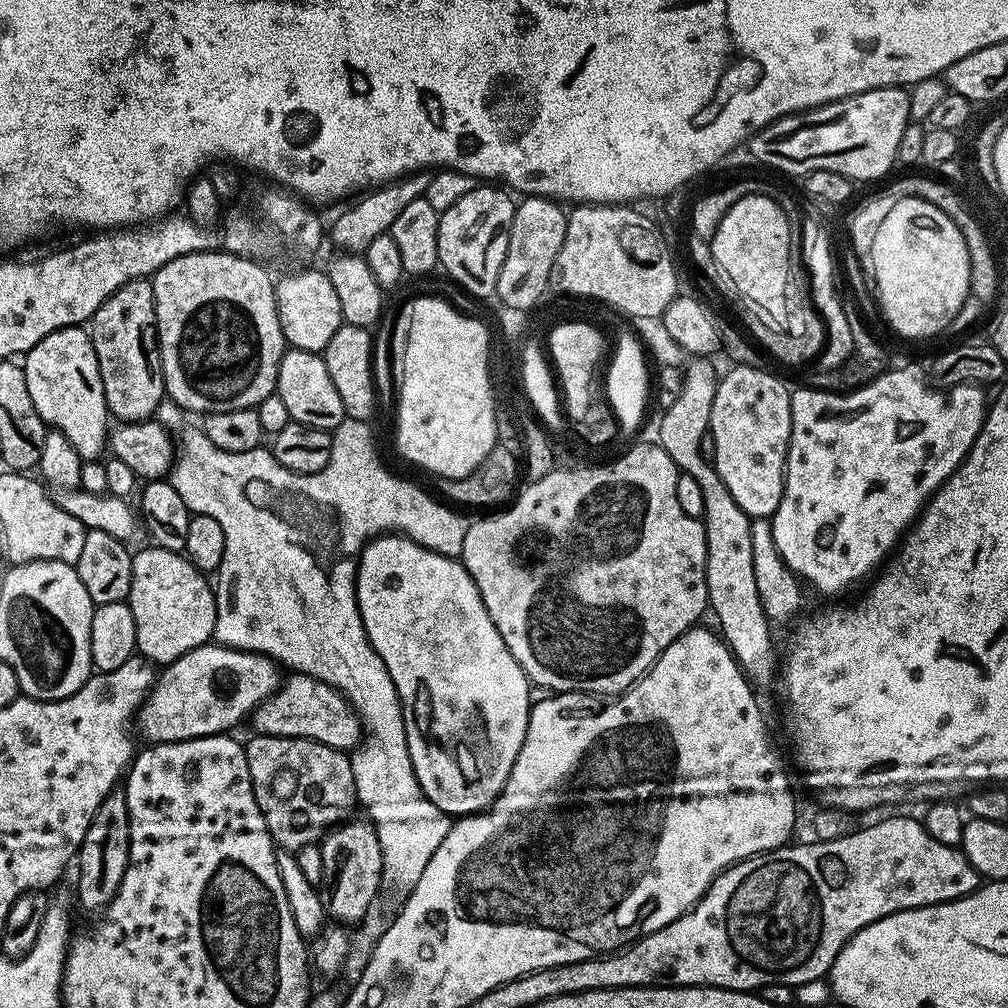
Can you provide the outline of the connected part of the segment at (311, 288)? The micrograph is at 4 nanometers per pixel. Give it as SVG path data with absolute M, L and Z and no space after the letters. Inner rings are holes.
M327 271L296 272L276 284L276 305L285 341L293 348L323 353L324 348L340 329L338 293L330 282Z

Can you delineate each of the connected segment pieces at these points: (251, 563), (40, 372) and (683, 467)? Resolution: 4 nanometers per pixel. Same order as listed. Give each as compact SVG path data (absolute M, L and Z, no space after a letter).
M164 402L158 409L158 419L169 432L178 434L178 451L170 473L170 483L178 494L182 494L182 502L186 502L188 511L198 516L209 516L222 526L222 534L226 534L226 550L222 554L222 562L214 576L214 591L216 593L216 625L214 626L215 643L225 644L227 648L237 648L243 652L257 652L263 656L268 656L276 661L277 664L293 673L302 676L313 676L316 680L321 680L330 685L334 690L338 690L348 699L352 709L356 711L357 716L365 733L368 732L372 737L365 739L362 746L357 747L351 753L352 769L354 770L354 782L356 783L356 798L366 811L367 819L372 821L376 827L376 837L382 846L382 858L384 859L384 879L383 883L388 884L396 892L407 894L411 892L412 887L422 878L422 870L426 870L426 862L434 858L434 850L442 846L442 838L453 826L447 812L438 810L430 798L422 790L418 778L414 774L414 766L410 762L408 753L408 743L406 742L406 730L404 729L404 706L401 701L398 690L390 678L390 670L386 670L386 662L378 658L374 646L368 644L368 635L362 626L360 611L356 605L356 566L360 559L360 551L373 536L383 536L385 534L403 534L409 536L414 542L426 546L431 552L437 552L443 556L455 556L457 558L462 554L462 542L466 542L466 530L468 529L469 517L459 516L455 507L441 502L435 495L427 496L416 484L411 484L408 480L403 480L400 476L395 476L392 472L384 469L384 464L380 461L380 456L376 453L376 444L372 441L372 432L368 429L369 425L363 420L345 419L332 432L332 453L330 462L322 470L314 474L298 474L286 470L278 458L264 446L254 450L242 450L242 454L230 454L226 450L218 450L210 438L206 438L203 427L192 424L184 424L186 413L183 408L171 402Z
M77 326L46 334L46 338L23 357L22 367L26 374L26 390L30 390L34 410L38 410L45 425L66 434L81 460L100 460L108 448L110 413L103 393L98 357L89 333Z
M708 358L689 359L688 365L683 365L680 393L678 398L669 408L663 409L664 417L660 420L660 437L658 443L661 448L670 454L670 458L676 463L680 472L690 474L694 482L702 489L704 514L702 523L706 534L706 590L708 591L708 608L716 615L720 623L719 635L732 652L732 657L740 665L748 683L757 689L768 688L772 683L777 683L778 668L776 672L776 652L772 649L772 628L768 625L768 616L764 613L764 604L760 601L760 584L756 581L756 540L752 537L753 521L744 513L742 506L734 502L734 494L726 490L726 482L716 473L715 467L710 463L709 457L702 450L702 438L709 435L708 423L710 422L710 410L714 406L714 394L718 371Z

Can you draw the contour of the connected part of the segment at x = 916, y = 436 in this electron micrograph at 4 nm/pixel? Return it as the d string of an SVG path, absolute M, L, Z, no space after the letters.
M912 364L906 365L905 368L894 368L886 370L877 380L870 381L864 387L854 388L843 394L836 390L819 392L816 388L800 388L792 392L790 402L792 433L788 443L788 465L784 468L782 502L778 510L770 517L772 544L776 547L777 554L784 559L785 569L794 572L801 581L809 580L818 591L825 592L828 596L834 595L835 592L846 591L851 584L856 584L859 580L867 581L891 557L894 549L916 523L917 516L924 511L924 505L952 477L954 470L958 470L958 466L974 446L984 425L984 417L988 415L990 400L989 397L984 397L985 389L981 385L956 384L953 388L941 390L930 383L925 369L923 372L922 369L915 368Z

